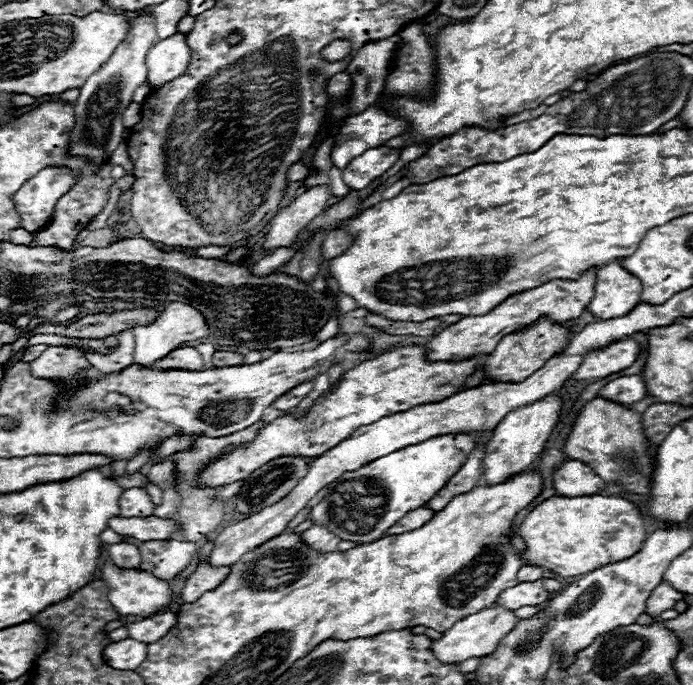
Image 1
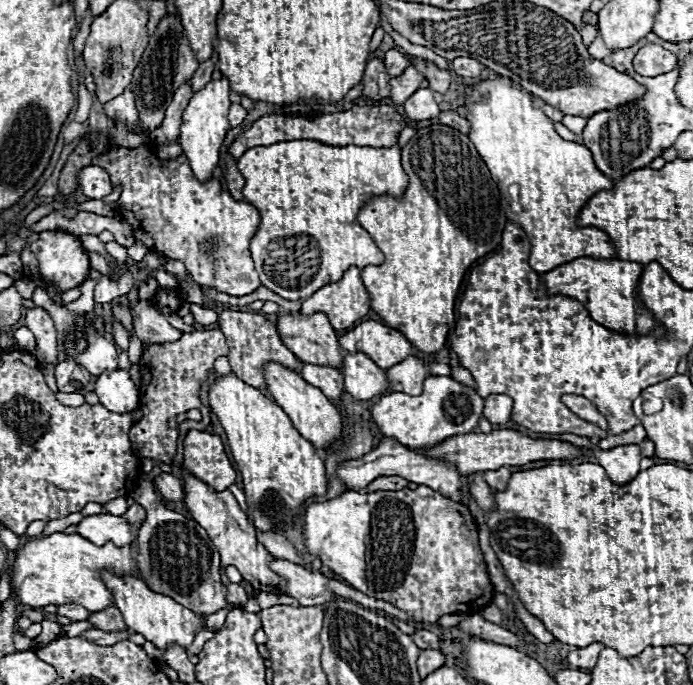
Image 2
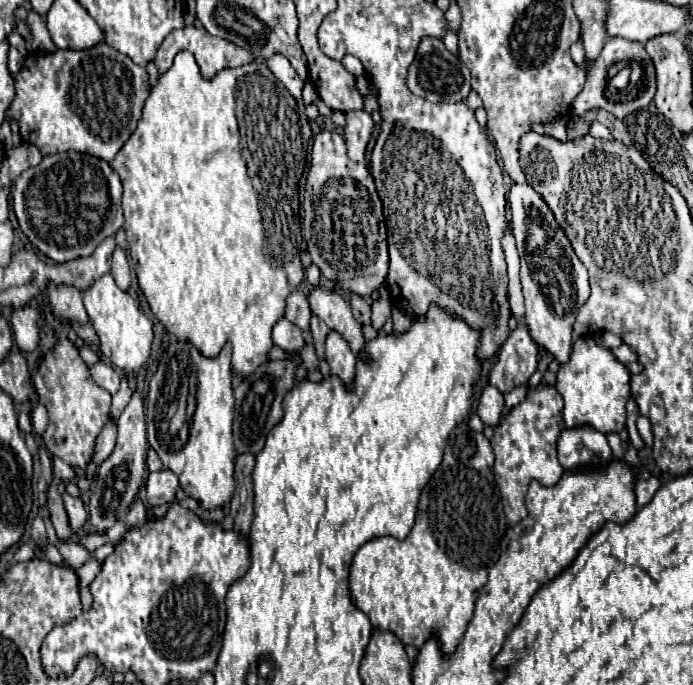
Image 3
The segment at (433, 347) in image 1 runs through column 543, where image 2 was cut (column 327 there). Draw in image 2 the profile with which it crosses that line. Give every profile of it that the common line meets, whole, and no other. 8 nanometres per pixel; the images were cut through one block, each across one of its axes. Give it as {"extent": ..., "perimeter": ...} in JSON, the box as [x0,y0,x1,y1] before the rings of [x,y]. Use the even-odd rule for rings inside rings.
{"extent":[302,268,368,330],"perimeter":[[[360,268],[344,272],[340,282],[320,288],[312,298],[302,302],[302,314],[312,316],[324,312],[330,318],[334,330],[346,330],[368,314],[368,292],[360,278]]]}

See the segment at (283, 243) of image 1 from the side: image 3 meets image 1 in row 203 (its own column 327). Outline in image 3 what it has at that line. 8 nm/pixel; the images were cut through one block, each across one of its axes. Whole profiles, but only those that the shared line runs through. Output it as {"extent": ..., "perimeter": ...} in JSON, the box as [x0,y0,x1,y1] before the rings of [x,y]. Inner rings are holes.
{"extent":[310,288,368,358],"perimeter":[[[314,288],[310,294],[310,308],[330,330],[340,332],[340,336],[348,340],[356,358],[364,358],[364,344],[368,342],[362,334],[362,326],[350,312],[350,304],[340,294]]]}

